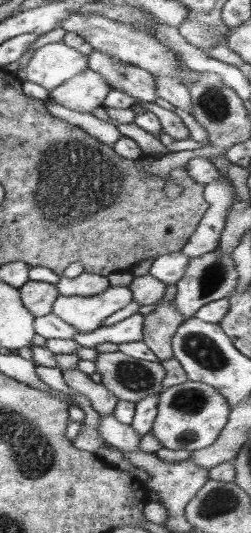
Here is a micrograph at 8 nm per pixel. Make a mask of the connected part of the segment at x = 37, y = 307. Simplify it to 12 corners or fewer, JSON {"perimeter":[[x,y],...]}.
{"perimeter":[[30,279],[19,289],[34,317],[48,315],[60,295],[54,284]]}

